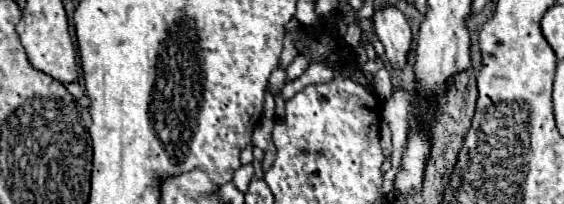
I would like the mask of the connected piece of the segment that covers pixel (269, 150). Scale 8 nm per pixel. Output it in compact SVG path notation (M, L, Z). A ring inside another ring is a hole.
M266 88L266 102L264 102L264 116L258 124L258 128L254 130L252 136L252 144L264 150L264 160L262 160L262 170L268 172L274 158L276 158L276 148L272 142L272 128L276 124L276 116L274 116L274 96L270 92L270 88Z

